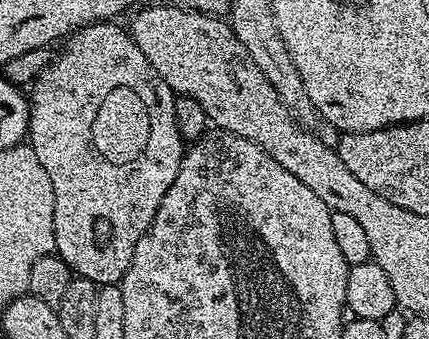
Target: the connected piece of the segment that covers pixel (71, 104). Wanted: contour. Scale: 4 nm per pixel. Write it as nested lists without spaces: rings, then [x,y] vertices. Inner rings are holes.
[[[101,22],[87,24],[79,32],[67,37],[63,45],[64,53],[57,55],[52,64],[46,66],[39,77],[30,85],[30,99],[28,102],[28,135],[30,147],[34,154],[38,154],[38,162],[42,162],[42,170],[50,174],[50,186],[54,186],[54,242],[55,255],[61,256],[72,268],[77,276],[85,276],[94,281],[97,286],[102,284],[119,284],[124,279],[126,270],[132,261],[134,246],[138,246],[138,238],[142,238],[144,231],[152,225],[154,214],[166,194],[170,190],[170,182],[180,169],[180,163],[186,151],[186,141],[180,136],[176,121],[176,96],[172,88],[158,78],[158,70],[146,62],[146,54],[138,50],[138,46],[123,27],[116,22]]]

